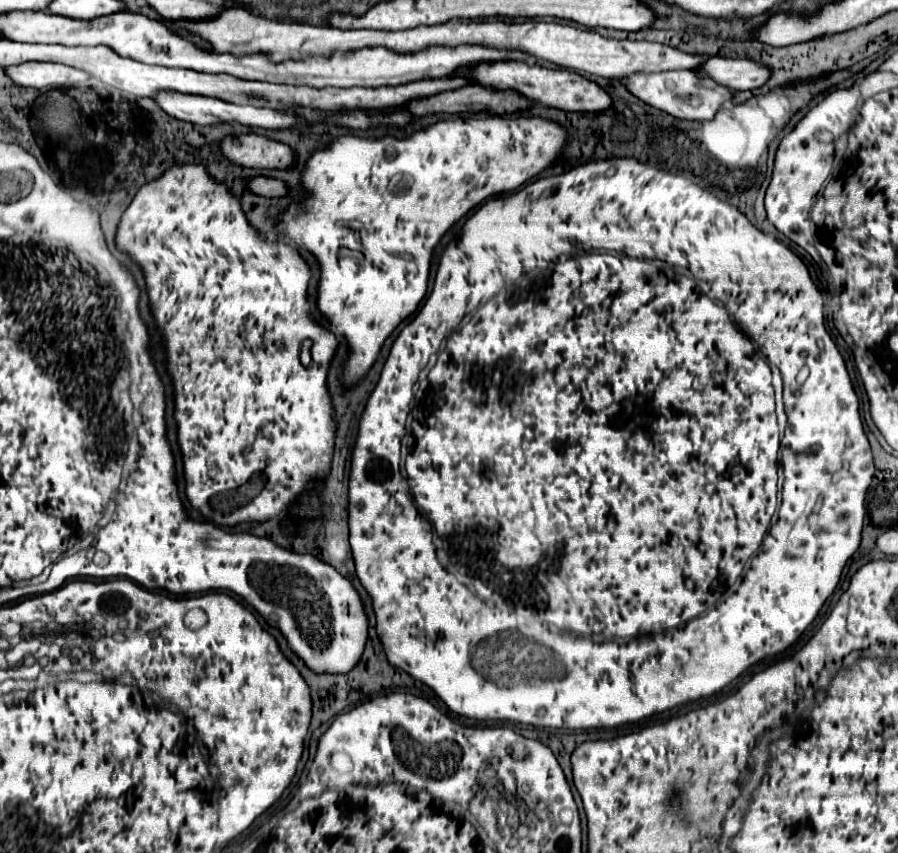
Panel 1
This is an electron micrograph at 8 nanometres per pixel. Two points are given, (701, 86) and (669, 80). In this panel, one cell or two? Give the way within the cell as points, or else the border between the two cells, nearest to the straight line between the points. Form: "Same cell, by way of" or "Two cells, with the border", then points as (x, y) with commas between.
Same cell, by way of (678, 90)

